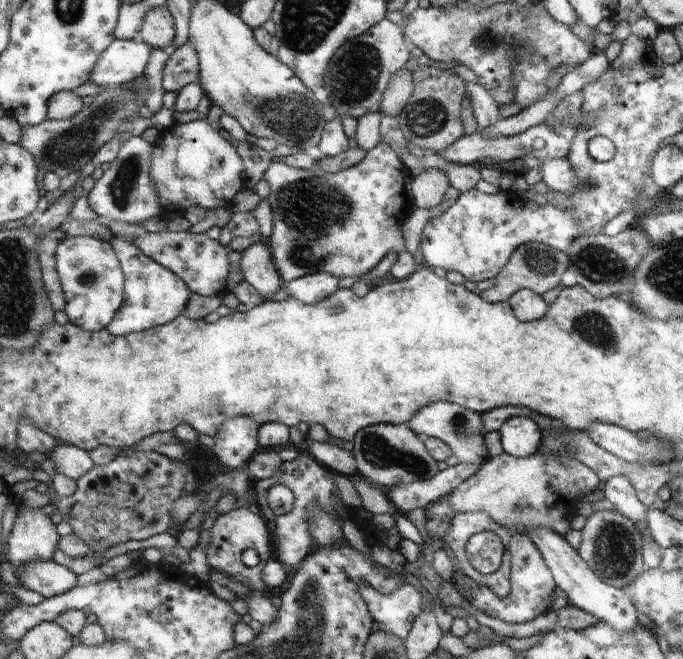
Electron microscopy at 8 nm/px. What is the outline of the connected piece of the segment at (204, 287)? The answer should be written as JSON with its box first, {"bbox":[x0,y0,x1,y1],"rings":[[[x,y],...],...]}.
{"bbox":[95,215,230,297],"rings":[[[100,215],[95,221],[106,224],[116,237],[120,236],[125,241],[136,245],[136,248],[139,248],[140,252],[147,257],[159,262],[164,268],[170,269],[170,272],[176,273],[176,276],[182,278],[193,293],[211,297],[227,292],[226,280],[228,280],[228,272],[230,272],[228,250],[218,241],[210,239],[206,233],[193,234],[190,231],[172,230],[151,233],[138,223],[116,222],[116,220],[110,220]]]}

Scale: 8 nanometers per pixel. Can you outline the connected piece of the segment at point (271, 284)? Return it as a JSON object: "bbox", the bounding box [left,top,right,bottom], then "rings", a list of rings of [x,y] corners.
{"bbox":[241,241,284,300],"rings":[[[260,241],[241,252],[241,270],[244,279],[263,296],[263,300],[272,300],[273,294],[284,285],[271,249]]]}

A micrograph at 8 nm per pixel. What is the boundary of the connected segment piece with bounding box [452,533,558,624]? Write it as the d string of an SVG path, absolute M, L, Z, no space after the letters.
M514 533L506 547L511 554L511 591L508 596L498 596L496 592L484 585L477 585L474 589L466 590L454 580L454 585L470 596L471 606L486 616L501 620L508 624L527 623L546 615L550 610L550 596L558 587L553 572L548 568L547 561L543 559L542 552L530 540L526 533Z

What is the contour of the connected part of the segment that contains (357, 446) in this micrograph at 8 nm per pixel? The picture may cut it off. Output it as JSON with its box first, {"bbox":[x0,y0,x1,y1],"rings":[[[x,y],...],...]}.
{"bbox":[352,423,438,490],"rings":[[[380,423],[363,428],[353,440],[352,452],[357,462],[358,475],[385,490],[392,489],[395,485],[405,485],[414,483],[416,480],[432,478],[438,474],[438,468],[421,441],[421,437],[412,432],[412,429],[404,423],[401,425]]]}

